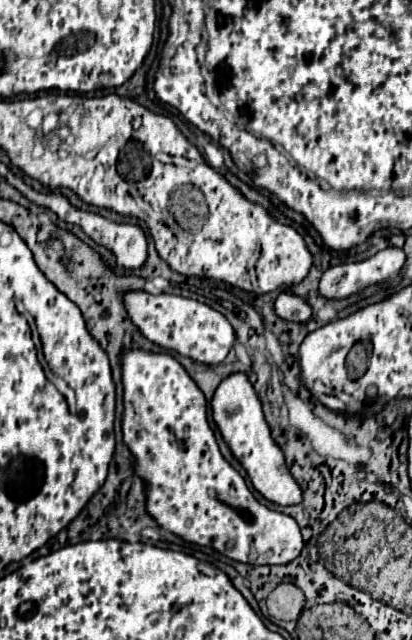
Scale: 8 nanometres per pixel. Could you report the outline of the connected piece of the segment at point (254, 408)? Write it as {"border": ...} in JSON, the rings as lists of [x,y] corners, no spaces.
{"border":[[[231,374],[229,378],[225,378],[219,384],[219,388],[215,390],[211,406],[213,406],[213,418],[221,430],[223,440],[227,442],[229,450],[239,460],[239,464],[245,468],[247,476],[251,478],[253,488],[275,504],[281,504],[281,506],[299,504],[301,488],[289,474],[281,448],[271,438],[269,426],[263,418],[261,402],[259,402],[249,378],[245,374]]]}

